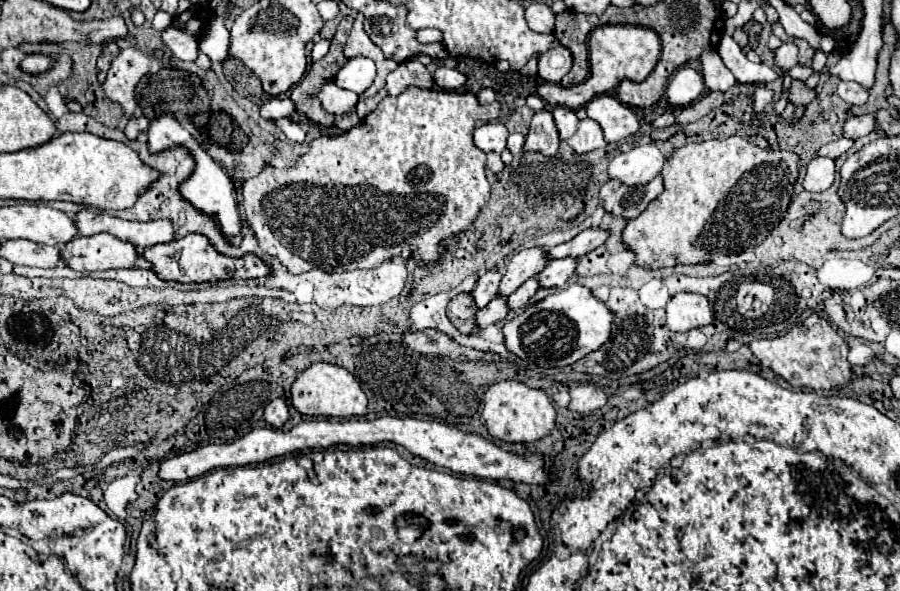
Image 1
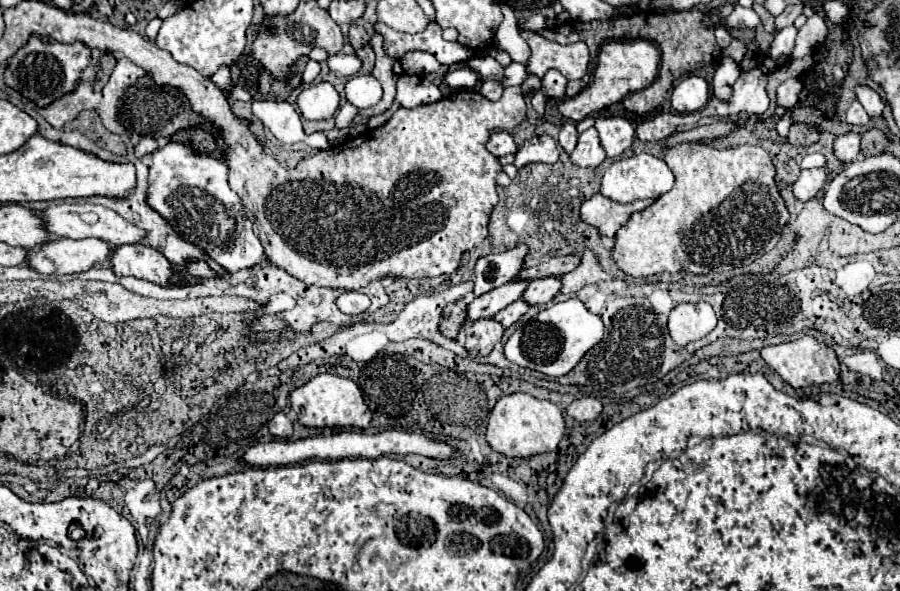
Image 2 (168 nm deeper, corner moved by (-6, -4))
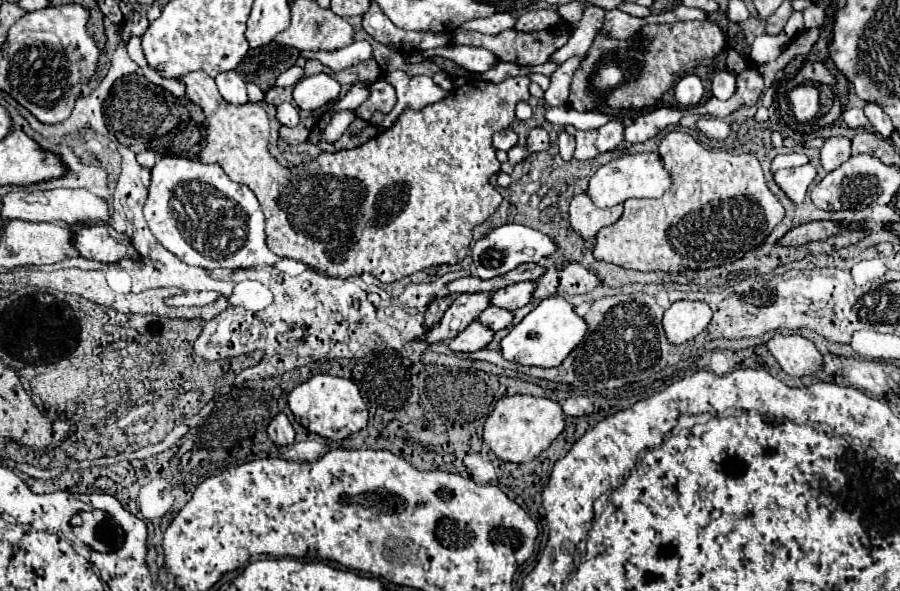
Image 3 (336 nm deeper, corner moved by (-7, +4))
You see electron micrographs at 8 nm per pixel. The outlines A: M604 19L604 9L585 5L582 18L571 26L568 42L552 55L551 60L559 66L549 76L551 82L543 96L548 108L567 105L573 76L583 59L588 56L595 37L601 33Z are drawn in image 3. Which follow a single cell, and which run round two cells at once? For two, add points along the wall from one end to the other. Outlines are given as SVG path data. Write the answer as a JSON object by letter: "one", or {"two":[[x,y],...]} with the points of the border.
{"A":{"two":[[583,58],[580,55],[573,55],[558,64]]}}

